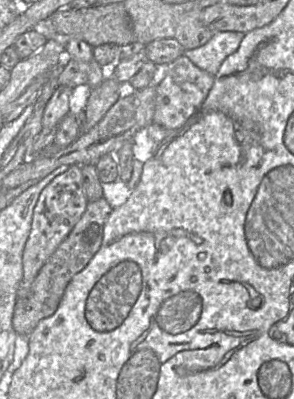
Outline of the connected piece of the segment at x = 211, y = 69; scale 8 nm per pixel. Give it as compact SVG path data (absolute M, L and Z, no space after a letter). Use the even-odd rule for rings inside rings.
M218 31L206 44L192 50L185 50L183 56L215 76L223 61L239 48L243 38L242 32Z

